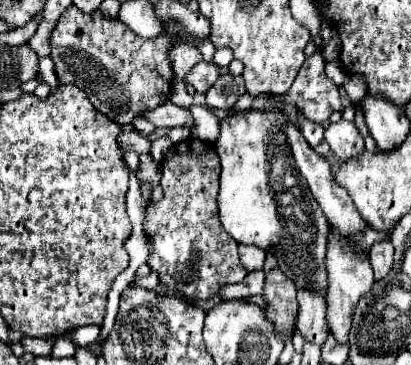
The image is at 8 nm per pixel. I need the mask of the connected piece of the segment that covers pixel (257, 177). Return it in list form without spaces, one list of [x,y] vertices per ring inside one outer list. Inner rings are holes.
[[[239,112],[229,114],[221,120],[221,132],[215,142],[217,156],[221,160],[221,188],[219,188],[219,220],[225,232],[241,242],[255,244],[265,252],[275,252],[281,270],[287,278],[291,278],[297,288],[327,292],[327,270],[325,270],[325,254],[329,244],[329,222],[325,214],[319,210],[317,200],[313,198],[305,178],[295,168],[291,150],[287,146],[285,134],[281,134],[281,126],[289,118],[283,112]]]

